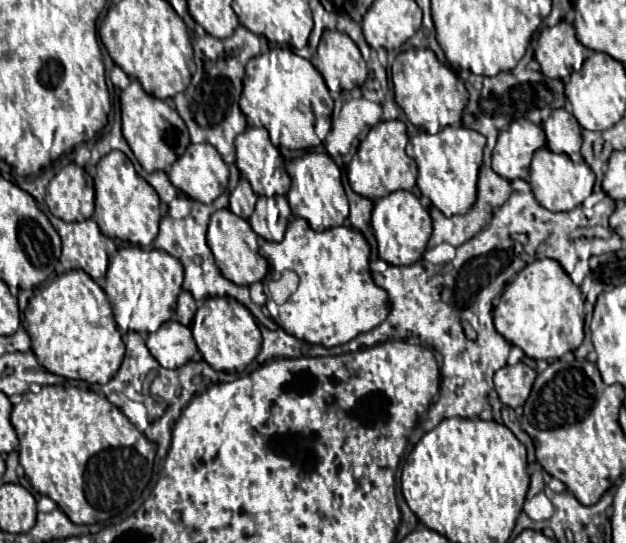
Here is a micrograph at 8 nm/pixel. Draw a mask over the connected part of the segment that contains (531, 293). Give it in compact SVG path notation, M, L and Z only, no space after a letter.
M537 259L525 267L503 291L493 311L497 333L511 345L521 347L531 359L557 359L567 351L575 351L585 337L583 317L581 289L553 259Z

